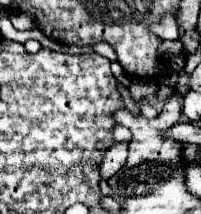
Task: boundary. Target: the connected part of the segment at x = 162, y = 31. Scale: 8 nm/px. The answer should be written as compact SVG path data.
M164 17L160 21L160 25L152 25L156 29L156 35L164 37L164 39L178 39L180 37L180 29L178 23L172 17Z

